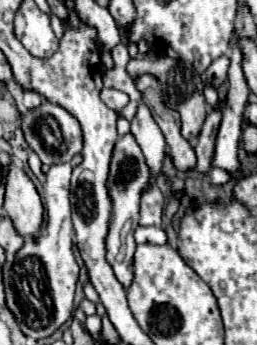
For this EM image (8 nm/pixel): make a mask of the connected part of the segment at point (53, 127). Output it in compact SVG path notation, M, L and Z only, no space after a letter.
M46 99L42 101L42 105L38 109L32 109L26 115L22 115L22 131L24 131L24 137L26 137L28 145L38 153L38 157L46 165L56 165L56 163L70 161L76 153L82 151L80 123L66 109L54 105Z

